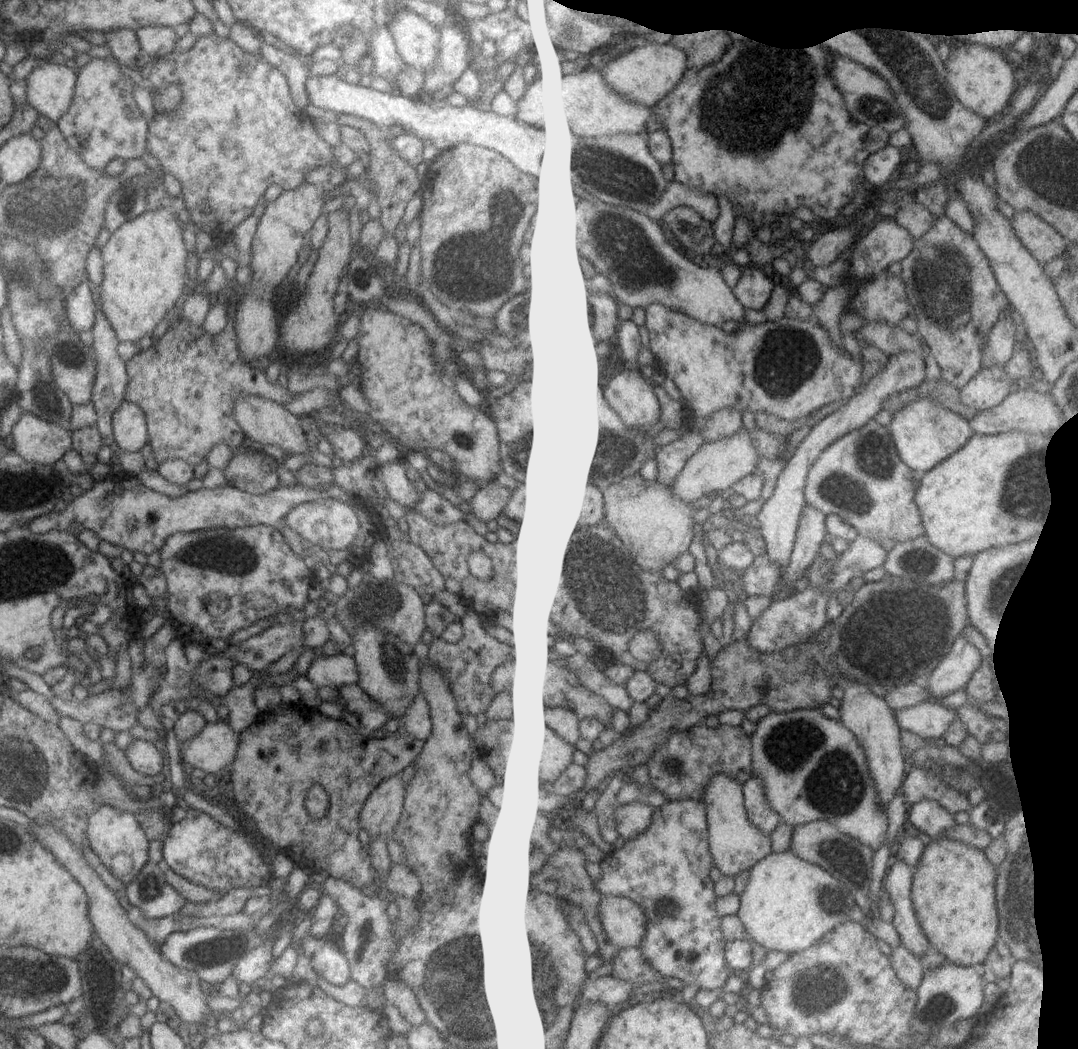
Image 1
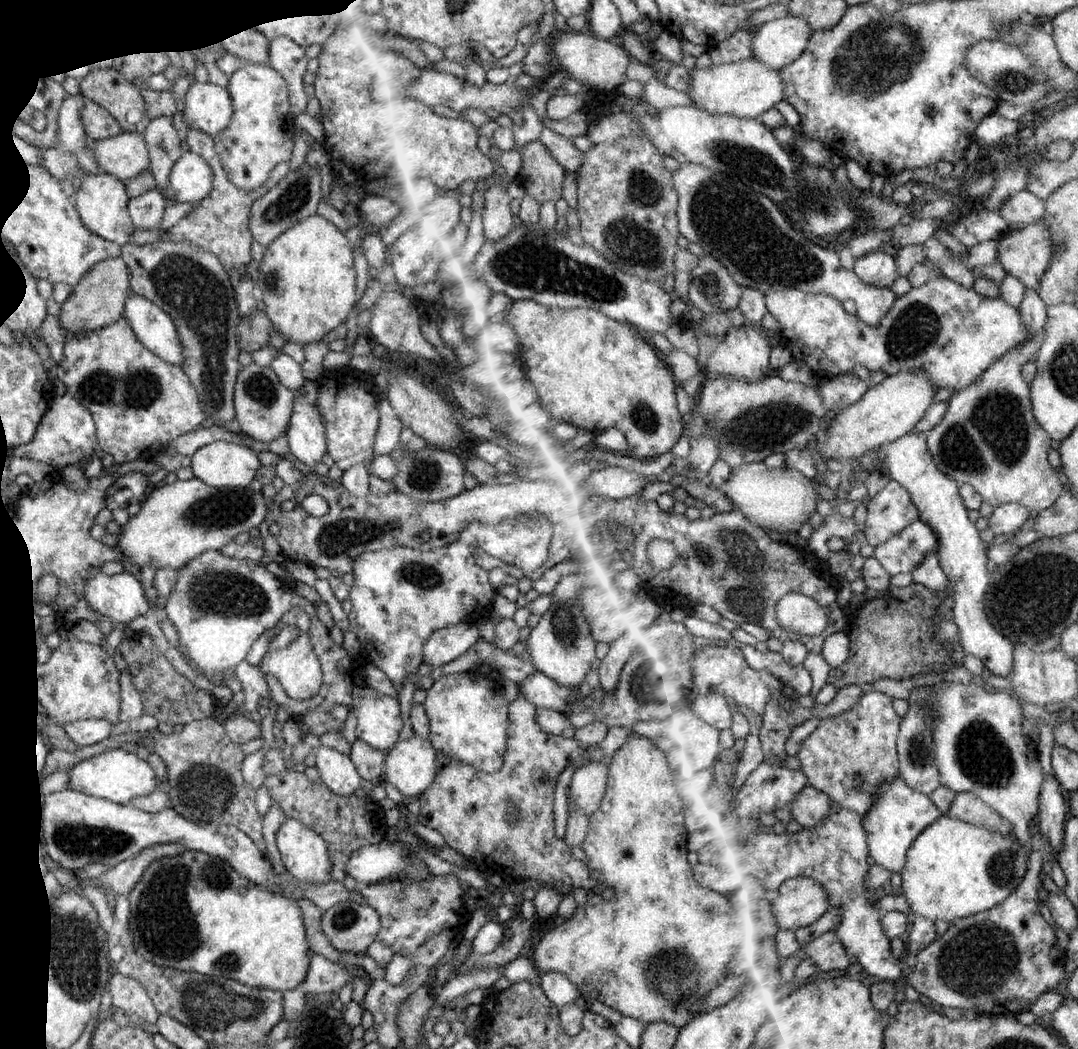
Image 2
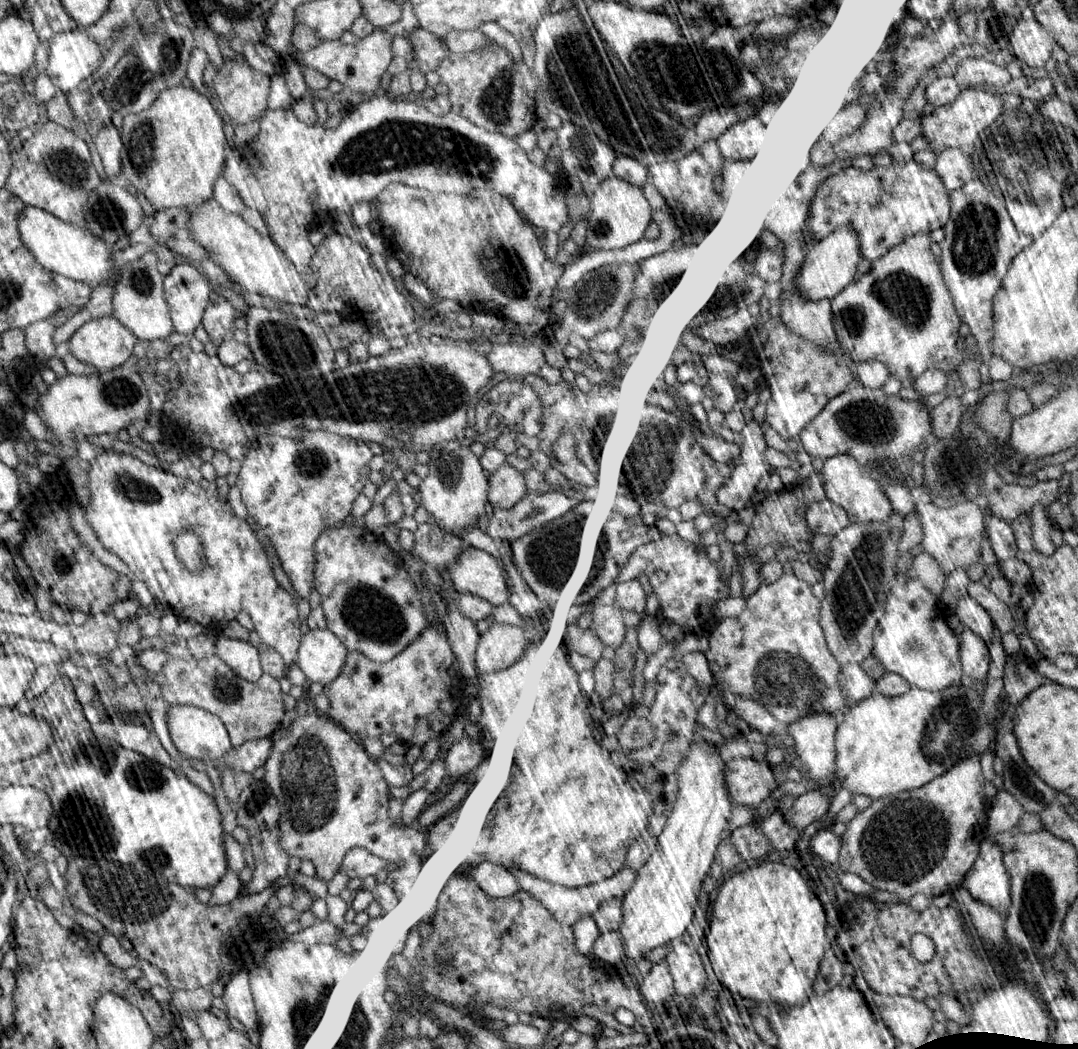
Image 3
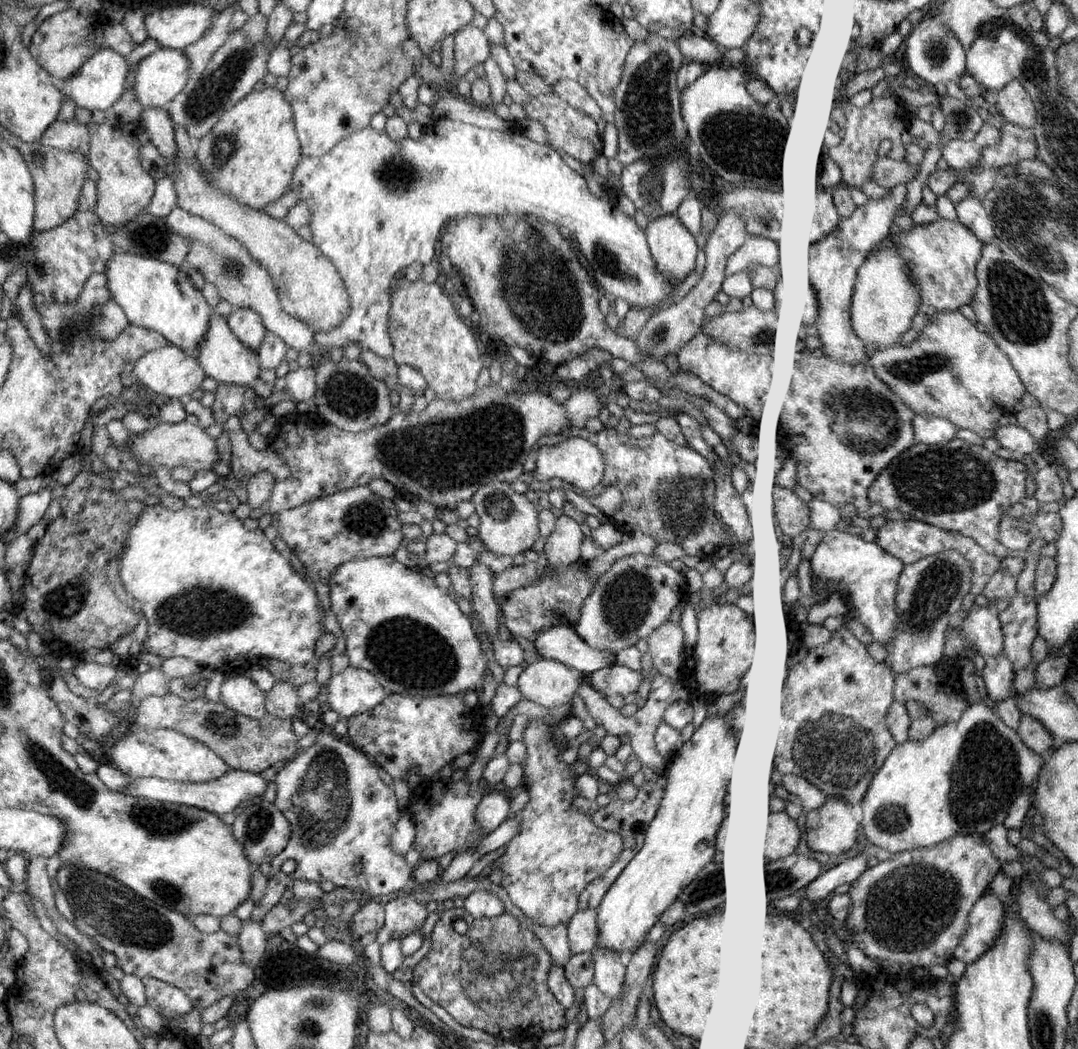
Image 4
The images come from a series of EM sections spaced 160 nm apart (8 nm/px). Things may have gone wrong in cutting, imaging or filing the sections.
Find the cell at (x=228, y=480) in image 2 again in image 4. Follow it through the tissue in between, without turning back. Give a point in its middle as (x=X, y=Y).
(x=169, y=373)

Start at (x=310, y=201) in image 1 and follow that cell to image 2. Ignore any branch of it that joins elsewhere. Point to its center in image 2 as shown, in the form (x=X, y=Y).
(x=441, y=216)

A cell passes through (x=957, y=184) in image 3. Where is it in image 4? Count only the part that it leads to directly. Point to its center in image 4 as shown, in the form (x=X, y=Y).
(x=972, y=214)

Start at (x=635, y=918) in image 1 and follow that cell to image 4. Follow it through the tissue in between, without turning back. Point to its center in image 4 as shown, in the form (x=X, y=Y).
(x=776, y=839)

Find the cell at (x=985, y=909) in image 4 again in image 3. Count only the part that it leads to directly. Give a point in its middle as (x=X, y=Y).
(x=987, y=881)

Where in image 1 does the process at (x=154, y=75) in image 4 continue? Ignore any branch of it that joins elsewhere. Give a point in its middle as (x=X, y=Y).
(x=20, y=159)

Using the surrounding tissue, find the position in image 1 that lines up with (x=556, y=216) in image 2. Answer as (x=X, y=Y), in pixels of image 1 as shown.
(x=401, y=221)

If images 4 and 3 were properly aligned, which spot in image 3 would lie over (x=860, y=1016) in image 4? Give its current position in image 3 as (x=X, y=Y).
(x=863, y=952)

